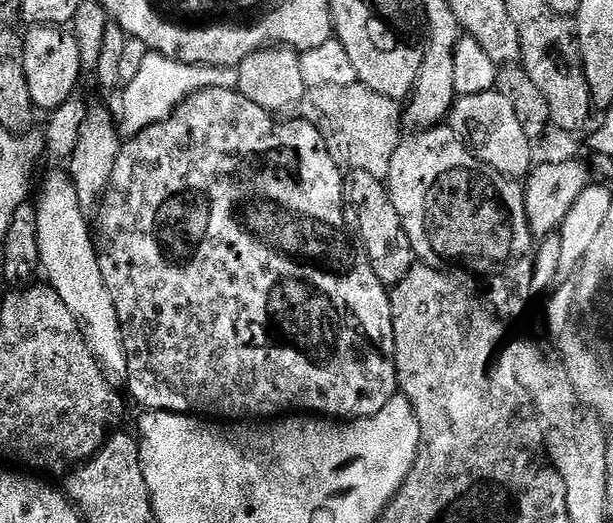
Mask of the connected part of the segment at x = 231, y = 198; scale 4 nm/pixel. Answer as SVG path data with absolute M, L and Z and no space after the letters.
M201 89L201 90L200 90L200 91L199 91L199 92L198 92L198 93L193 93L193 94L192 94L192 96L191 96L191 97L187 97L187 98L186 98L186 100L185 100L185 101L183 101L183 102L182 102L182 104L180 104L180 105L177 105L177 107L176 107L176 108L175 108L175 109L174 109L174 112L173 112L173 113L171 113L171 114L170 114L170 116L168 116L168 117L166 117L166 118L165 118L165 119L163 119L163 120L162 120L162 121L161 121L161 122L160 122L160 123L156 123L156 124L155 124L155 125L149 125L149 126L148 126L148 128L146 128L146 129L145 129L145 130L144 130L144 131L140 131L140 132L139 132L139 133L138 133L138 134L136 134L136 135L135 135L135 136L134 136L134 137L132 137L132 138L129 138L129 139L126 139L126 140L123 140L123 141L122 141L122 142L121 142L121 149L120 149L120 151L119 151L119 154L118 154L118 155L116 155L116 161L115 161L115 166L114 166L114 167L112 167L112 175L111 175L111 178L110 178L110 179L109 179L109 181L108 181L108 185L107 185L107 187L106 187L106 191L105 191L105 193L104 193L104 194L103 194L103 196L102 196L102 197L101 197L101 202L100 202L100 204L99 204L99 205L98 205L98 207L97 207L97 209L96 209L96 215L98 215L98 225L97 225L97 221L96 221L96 229L97 229L97 232L98 232L98 229L99 229L99 231L100 231L100 232L102 232L102 241L101 241L101 237L100 237L100 264L101 264L101 267L102 267L102 274L103 274L103 275L104 275L104 283L105 283L105 284L106 284L106 286L107 286L107 287L108 287L108 295L112 295L112 303L116 303L116 315L117 315L117 316L118 316L118 318L119 318L119 319L120 319L120 327L121 327L121 328L122 328L122 340L123 340L123 342L124 342L124 344L125 344L125 346L126 346L126 358L127 358L127 359L128 359L128 371L127 371L127 372L126 372L126 380L125 380L125 382L124 382L124 385L125 385L125 388L126 388L126 387L128 387L128 388L130 388L130 393L131 393L131 394L130 394L130 393L129 393L129 396L130 396L130 397L131 397L131 398L133 398L133 397L132 397L132 396L134 396L134 397L135 397L135 399L136 399L136 400L138 400L138 401L139 401L139 403L140 403L140 404L142 404L142 405L143 405L143 406L142 406L142 407L141 407L141 408L142 408L142 409L143 409L143 410L146 410L146 411L157 411L157 412L159 412L159 413L184 413L184 414L187 414L187 415L197 415L197 416L199 416L199 417L201 417L201 418L203 418L203 419L221 419L221 420L222 420L222 421L223 421L223 422L226 422L226 423L250 423L250 422L253 422L253 421L254 421L254 420L255 420L255 419L277 419L277 418L279 418L279 417L281 417L281 416L283 416L283 415L321 415L321 416L323 416L323 417L325 417L325 418L327 418L327 419L357 419L357 418L360 418L360 417L371 417L371 416L372 416L372 415L376 415L376 414L377 414L377 413L378 413L378 412L379 412L379 411L380 411L380 410L381 410L381 409L382 409L382 408L383 408L383 407L384 407L384 406L385 406L385 405L386 405L386 404L387 404L387 403L388 403L388 399L392 399L392 398L393 398L393 397L395 397L395 396L396 396L396 394L397 394L397 393L398 393L398 392L399 392L399 388L398 388L398 376L397 376L397 375L396 375L396 363L395 363L395 362L394 362L394 332L393 332L393 331L392 331L392 307L391 307L391 306L390 306L390 295L389 295L389 292L388 292L388 289L387 289L387 286L385 286L385 285L383 285L383 284L382 284L382 281L381 281L381 280L380 280L380 279L376 279L376 271L372 271L372 267L371 267L371 266L370 266L370 264L369 264L369 263L368 263L368 259L367 259L367 258L366 258L366 254L365 254L365 253L363 253L363 252L362 252L362 250L361 250L361 248L359 248L359 246L358 246L358 245L357 245L357 244L356 244L356 241L355 241L355 238L354 238L354 237L353 237L353 236L352 236L352 233L351 233L351 230L350 230L350 229L349 229L349 228L348 228L348 213L347 213L347 210L346 210L346 209L345 209L345 208L344 208L344 202L343 202L343 199L342 199L342 178L343 178L343 176L344 176L344 173L343 173L343 170L342 170L342 169L341 169L341 168L340 168L340 167L339 167L339 166L338 166L338 165L337 165L337 164L336 164L336 162L335 162L335 161L334 161L334 160L333 160L333 159L332 159L332 155L331 155L331 154L330 154L330 152L329 152L329 151L328 151L328 147L327 147L327 146L326 146L326 144L325 144L325 143L324 143L324 139L323 139L323 138L322 138L322 136L321 136L321 135L320 135L320 131L316 131L316 127L312 127L312 126L311 126L311 125L310 125L310 124L309 124L309 123L307 123L307 122L306 122L306 121L304 121L304 120L301 120L301 119L293 119L293 120L294 120L294 121L286 121L286 122L284 122L284 123L283 123L283 125L277 125L277 123L276 123L276 122L274 122L274 121L277 121L277 120L276 120L276 117L275 117L275 114L273 114L273 113L269 113L269 111L268 111L268 110L266 110L266 109L265 109L265 108L264 108L264 107L256 107L256 103L252 103L252 99L244 99L244 95L243 95L243 94L242 94L242 93L239 93L239 92L238 92L238 90L237 90L237 89Z

